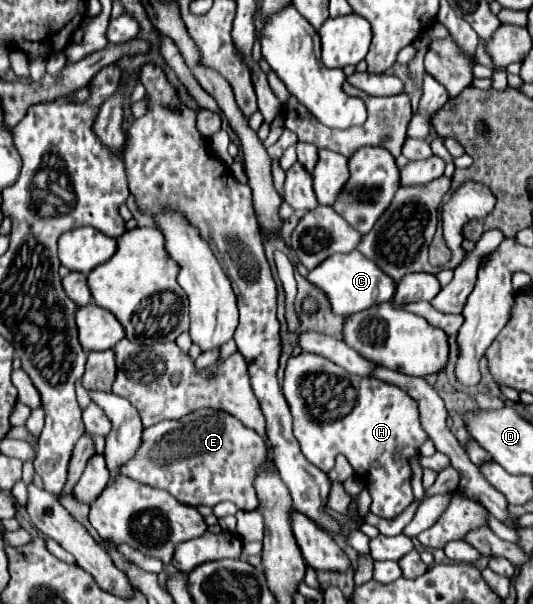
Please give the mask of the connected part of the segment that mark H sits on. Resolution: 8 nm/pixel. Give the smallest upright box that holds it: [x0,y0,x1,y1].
[283,353,429,519]

